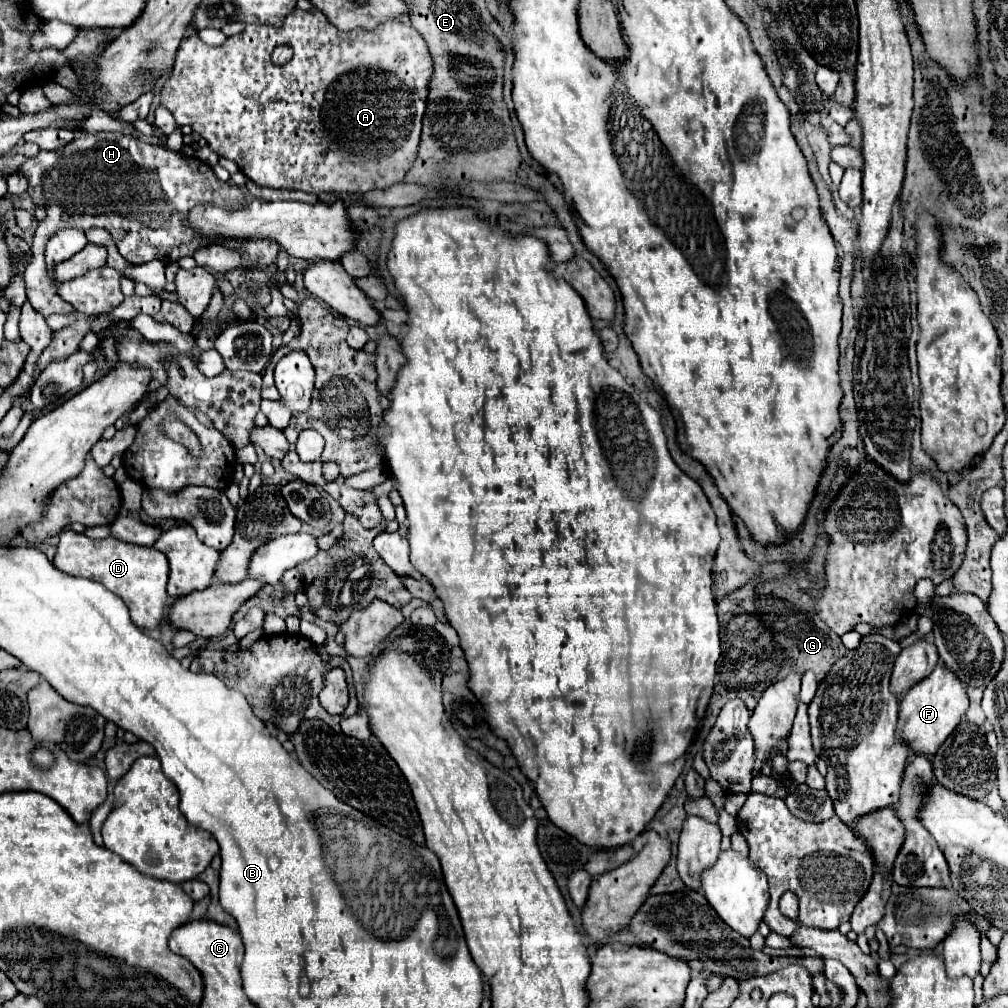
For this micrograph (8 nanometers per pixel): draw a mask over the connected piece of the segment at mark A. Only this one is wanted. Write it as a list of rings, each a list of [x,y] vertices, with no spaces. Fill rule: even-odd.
[[[296,9],[294,13],[290,13],[290,17],[286,17],[282,29],[274,29],[268,25],[246,25],[246,29],[242,33],[228,37],[218,47],[206,45],[196,33],[192,33],[178,47],[172,77],[166,81],[166,85],[160,91],[160,103],[174,115],[174,119],[180,127],[190,125],[196,133],[200,133],[208,141],[212,151],[216,151],[220,157],[234,161],[240,167],[240,171],[248,179],[252,179],[256,185],[270,187],[270,189],[290,189],[290,191],[302,189],[306,193],[316,193],[316,195],[328,193],[328,191],[368,193],[372,189],[384,189],[388,185],[400,183],[404,179],[406,171],[416,161],[420,133],[422,133],[422,117],[426,111],[428,87],[430,87],[434,67],[432,67],[432,55],[430,55],[430,49],[428,49],[424,37],[410,23],[386,21],[386,25],[378,27],[376,31],[372,31],[368,35],[370,37],[368,41],[360,39],[366,33],[368,31],[352,31],[348,35],[348,39],[342,39],[342,37],[338,37],[340,35],[338,29],[334,25],[326,23],[326,17],[320,11],[302,11],[302,9]],[[282,43],[288,43],[294,49],[294,57],[286,65],[278,67],[272,63],[272,51],[274,51],[274,47],[278,47]]]

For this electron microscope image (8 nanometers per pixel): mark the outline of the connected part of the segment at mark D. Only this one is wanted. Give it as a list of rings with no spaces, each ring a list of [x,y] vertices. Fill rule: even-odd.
[[[70,529],[60,533],[58,549],[52,561],[60,571],[68,575],[86,577],[102,583],[106,589],[116,593],[128,607],[130,619],[140,629],[156,629],[166,615],[166,583],[168,583],[168,561],[164,553],[154,547],[138,547],[116,537],[88,539],[82,533]]]

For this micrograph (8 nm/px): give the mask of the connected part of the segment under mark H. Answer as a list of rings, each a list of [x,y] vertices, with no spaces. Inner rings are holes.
[[[78,133],[74,141],[70,141],[66,147],[56,151],[40,151],[36,157],[26,161],[20,171],[26,173],[28,179],[28,195],[32,201],[46,209],[46,219],[38,223],[34,243],[32,243],[32,259],[26,265],[24,271],[24,283],[26,283],[26,295],[32,307],[48,317],[52,313],[70,315],[74,307],[66,301],[62,301],[56,293],[56,287],[46,277],[46,261],[44,261],[44,247],[48,239],[66,227],[76,227],[82,231],[88,231],[92,227],[106,229],[120,255],[134,265],[148,263],[152,259],[160,259],[164,263],[174,263],[180,257],[190,255],[190,249],[194,251],[200,247],[200,233],[196,233],[190,225],[182,223],[188,221],[188,213],[194,209],[194,205],[202,203],[216,203],[218,207],[224,207],[228,201],[234,201],[238,193],[242,193],[236,185],[218,181],[212,167],[196,157],[186,157],[174,151],[168,151],[164,147],[150,145],[134,135],[122,135],[122,133]]]

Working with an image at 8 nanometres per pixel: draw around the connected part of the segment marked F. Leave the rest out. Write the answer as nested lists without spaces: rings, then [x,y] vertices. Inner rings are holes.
[[[938,665],[922,683],[916,683],[900,699],[900,719],[898,719],[898,739],[906,741],[912,753],[932,757],[944,739],[958,727],[968,709],[968,697],[962,681],[954,677],[944,665]]]

